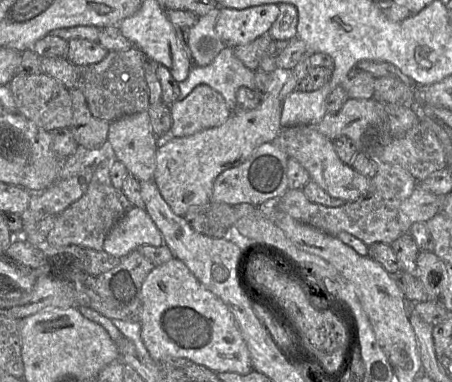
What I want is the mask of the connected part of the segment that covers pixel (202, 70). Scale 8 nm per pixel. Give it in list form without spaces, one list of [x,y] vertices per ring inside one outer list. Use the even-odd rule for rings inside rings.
[[[227,47],[209,65],[192,66],[188,77],[179,82],[178,100],[187,97],[198,85],[208,85],[219,92],[232,113],[236,104],[237,90],[242,86],[255,89],[255,71],[247,68],[235,56],[233,48]]]

